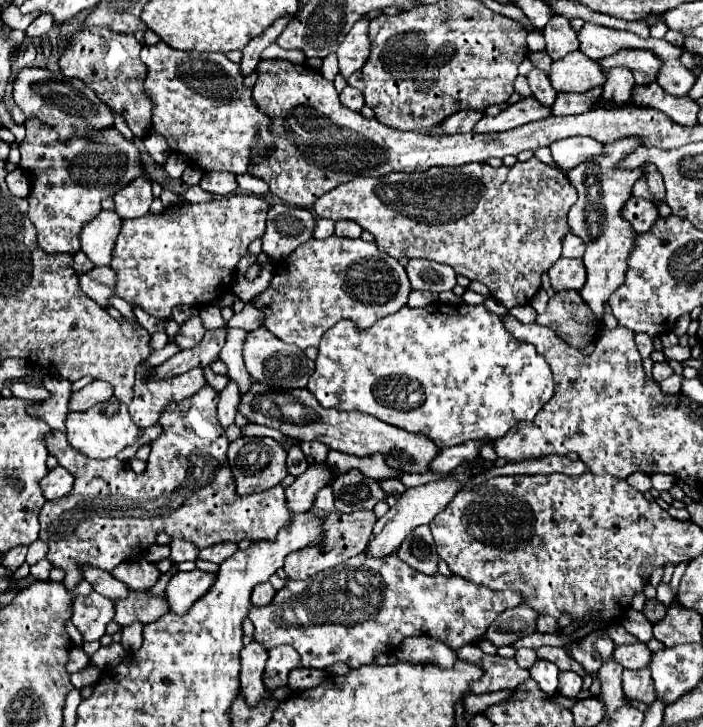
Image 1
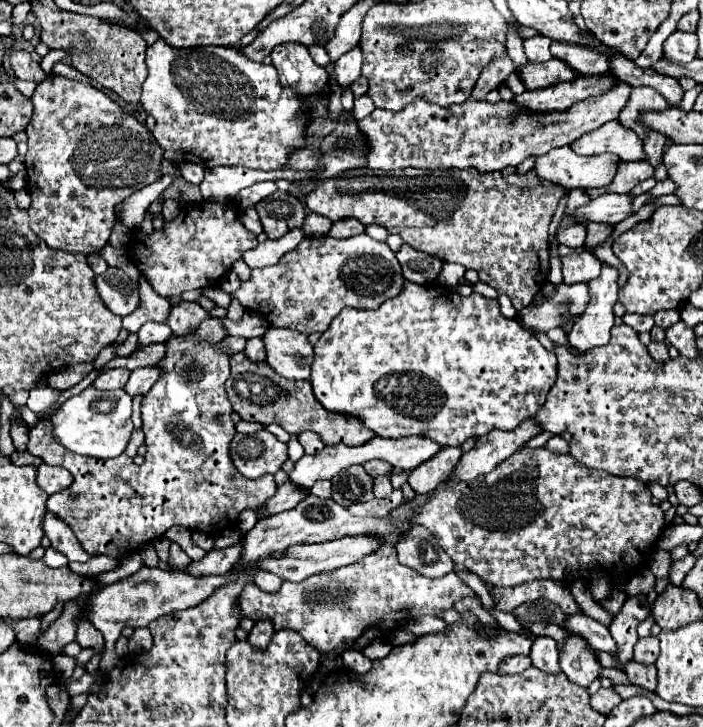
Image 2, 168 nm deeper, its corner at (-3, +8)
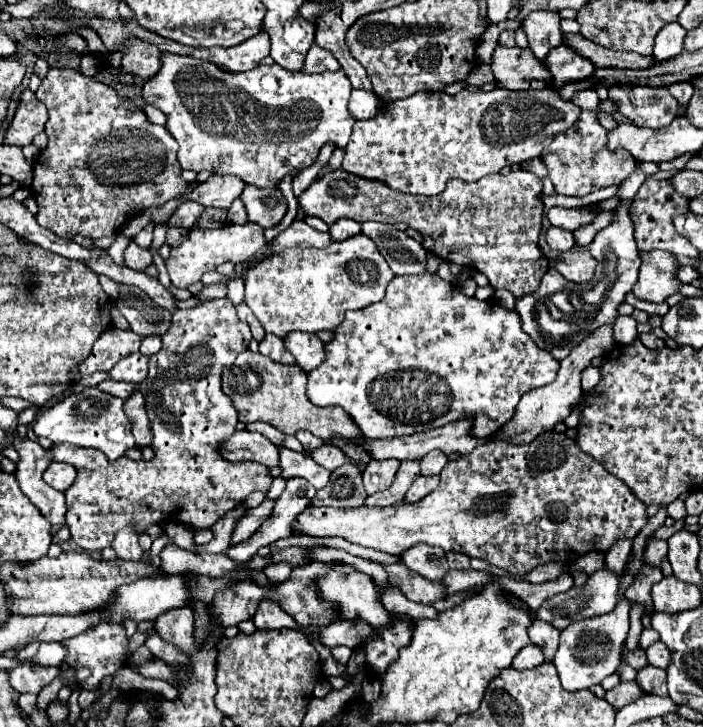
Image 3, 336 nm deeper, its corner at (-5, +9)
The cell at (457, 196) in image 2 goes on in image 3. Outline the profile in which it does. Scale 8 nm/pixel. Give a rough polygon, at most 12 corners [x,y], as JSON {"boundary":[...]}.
{"boundary":[[333,170],[327,224],[407,224],[495,290],[537,292],[543,184],[523,170],[415,196]]}

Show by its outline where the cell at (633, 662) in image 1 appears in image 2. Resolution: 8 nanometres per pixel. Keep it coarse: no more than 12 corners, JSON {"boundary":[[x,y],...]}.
{"boundary":[[657,637],[639,639],[635,645],[635,661],[653,665],[659,657]]}

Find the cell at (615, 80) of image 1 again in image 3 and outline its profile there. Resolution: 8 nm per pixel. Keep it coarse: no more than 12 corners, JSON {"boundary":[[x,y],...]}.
{"boundary":[[553,88],[417,92],[359,120],[343,168],[433,196],[541,156]]}

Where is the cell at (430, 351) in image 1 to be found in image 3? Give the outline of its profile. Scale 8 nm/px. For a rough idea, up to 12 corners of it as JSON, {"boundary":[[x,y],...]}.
{"boundary":[[395,276],[309,400],[367,438],[495,434],[559,370],[495,298]]}

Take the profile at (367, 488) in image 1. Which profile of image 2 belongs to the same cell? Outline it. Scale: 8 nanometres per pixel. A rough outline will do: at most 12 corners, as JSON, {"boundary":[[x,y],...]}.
{"boundary":[[361,465],[331,479],[343,507],[373,499],[373,479]]}

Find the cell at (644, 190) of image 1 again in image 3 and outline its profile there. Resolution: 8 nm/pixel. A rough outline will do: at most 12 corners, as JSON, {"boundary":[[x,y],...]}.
{"boundary":[[613,86],[609,98],[635,126],[669,126],[679,102],[667,86]]}

